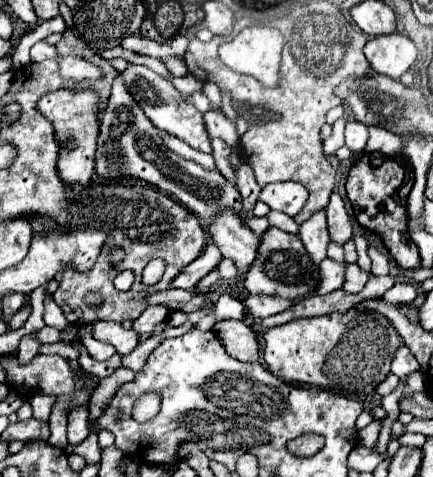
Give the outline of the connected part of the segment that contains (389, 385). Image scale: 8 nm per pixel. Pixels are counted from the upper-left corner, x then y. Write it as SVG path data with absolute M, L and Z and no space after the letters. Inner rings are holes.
M389 373L389 377L377 387L377 393L379 393L381 397L385 397L385 395L389 395L391 391L395 391L397 385L399 385L399 377L395 377L393 373Z

